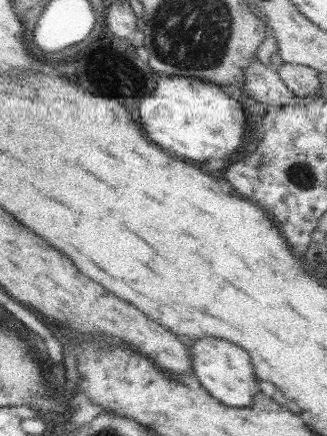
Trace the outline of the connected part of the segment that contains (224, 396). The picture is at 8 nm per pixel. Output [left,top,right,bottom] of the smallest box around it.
[189,339,261,407]

